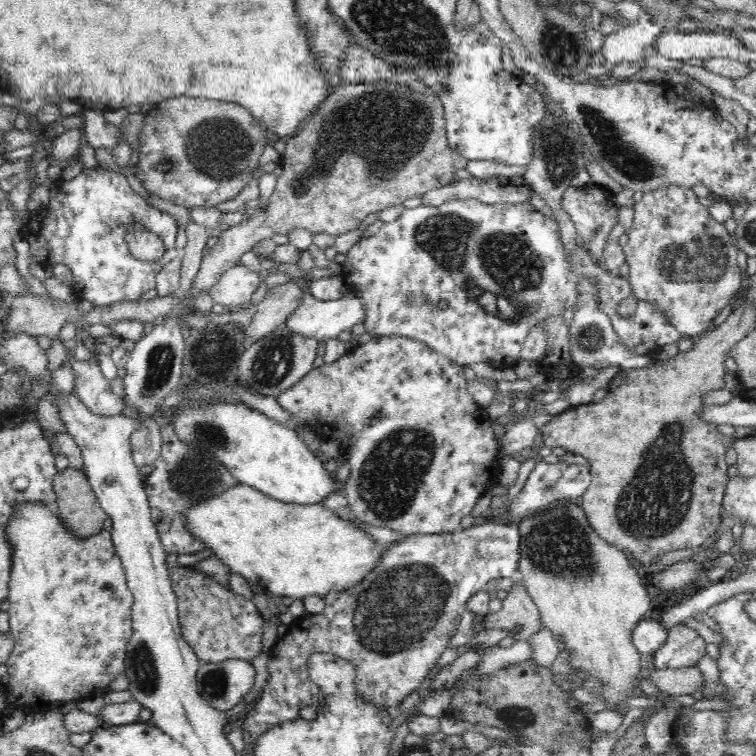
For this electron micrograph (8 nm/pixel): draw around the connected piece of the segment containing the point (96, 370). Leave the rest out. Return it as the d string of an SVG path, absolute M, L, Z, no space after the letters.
M72 360L73 374L76 376L75 388L82 403L94 414L109 417L122 415L123 400L112 392L110 382L105 378L98 360Z

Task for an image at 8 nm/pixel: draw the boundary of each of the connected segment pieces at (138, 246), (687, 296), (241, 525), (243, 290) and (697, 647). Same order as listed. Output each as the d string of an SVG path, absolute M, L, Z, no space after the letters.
M130 228L126 234L130 254L138 260L155 261L166 252L164 241L144 228Z
M660 186L660 188L656 188L656 190L645 192L641 200L633 206L633 209L633 222L630 230L627 232L628 242L623 247L625 263L629 266L629 277L627 279L632 287L632 296L620 302L620 306L618 306L619 314L623 317L628 316L630 313L633 315L637 300L648 301L651 302L660 313L666 315L666 319L670 320L670 323L676 327L676 331L680 332L680 335L702 336L713 328L713 320L730 304L730 300L732 300L737 293L744 292L746 282L742 279L742 270L738 267L738 261L736 261L736 245L732 242L732 238L724 228L724 225L712 219L708 207L698 202L698 196L696 196L692 188L684 188L683 186Z
M232 485L220 494L204 497L197 503L189 506L189 509L183 512L183 517L184 524L190 531L190 534L201 540L205 544L205 548L210 548L213 552L213 556L228 566L231 572L247 578L254 588L265 591L269 596L278 595L280 597L290 597L293 600L304 600L307 596L317 594L318 597L325 599L326 592L330 592L330 590L334 590L334 588L336 588L336 590L340 590L340 588L346 590L346 588L349 589L350 587L359 585L359 582L362 582L363 578L378 564L378 561L383 557L383 552L385 551L385 547L376 542L374 538L370 538L368 533L364 532L361 526L357 526L355 522L348 522L333 510L326 508L322 502L316 503L315 505L294 505L292 503L285 503L267 494L262 494L259 490L253 489L248 485Z
M240 262L221 274L220 280L210 288L209 294L216 304L237 309L250 304L261 282L259 273Z
M678 624L667 632L667 639L653 654L656 669L694 666L706 654L707 642L685 624Z

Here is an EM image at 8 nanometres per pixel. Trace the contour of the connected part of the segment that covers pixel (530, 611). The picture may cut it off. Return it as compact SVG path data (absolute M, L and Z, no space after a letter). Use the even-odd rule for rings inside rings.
M524 583L513 585L507 595L505 600L495 605L491 614L484 616L485 628L508 630L514 640L528 641L543 627L540 609L528 594Z

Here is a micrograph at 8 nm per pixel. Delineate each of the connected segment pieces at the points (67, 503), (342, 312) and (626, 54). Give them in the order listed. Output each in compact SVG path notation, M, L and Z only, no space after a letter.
M68 467L64 471L57 471L52 485L58 497L57 512L66 529L70 529L78 537L89 537L104 528L104 520L109 517L108 513L101 507L84 470Z
M347 289L346 292L348 292L347 296L343 295L340 299L326 302L314 298L306 292L306 294L303 294L304 300L302 300L300 306L297 306L296 310L293 310L292 314L288 316L284 329L288 333L298 334L300 337L318 340L337 338L344 332L352 330L354 325L364 322L366 312L362 299L353 292L353 289Z
M641 11L638 22L616 30L603 38L601 55L608 66L624 64L639 64L646 68L644 50L652 45L656 37L666 28L651 21L651 16Z

